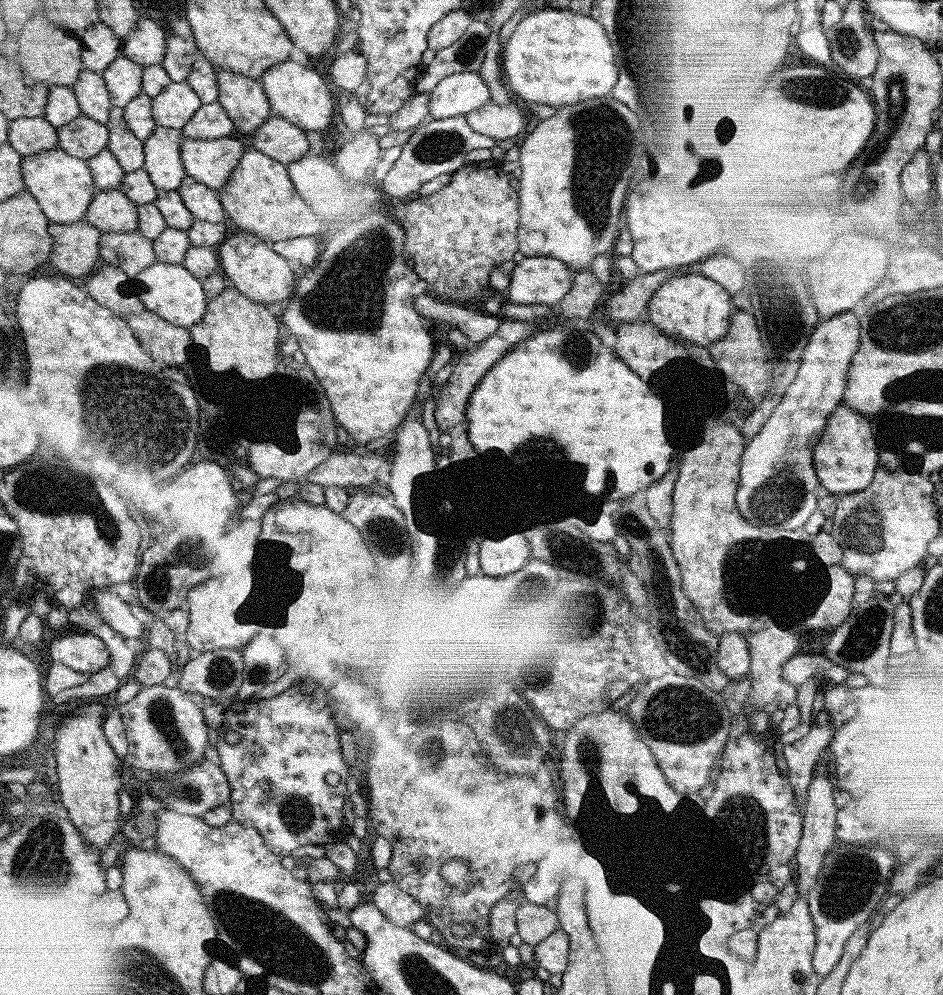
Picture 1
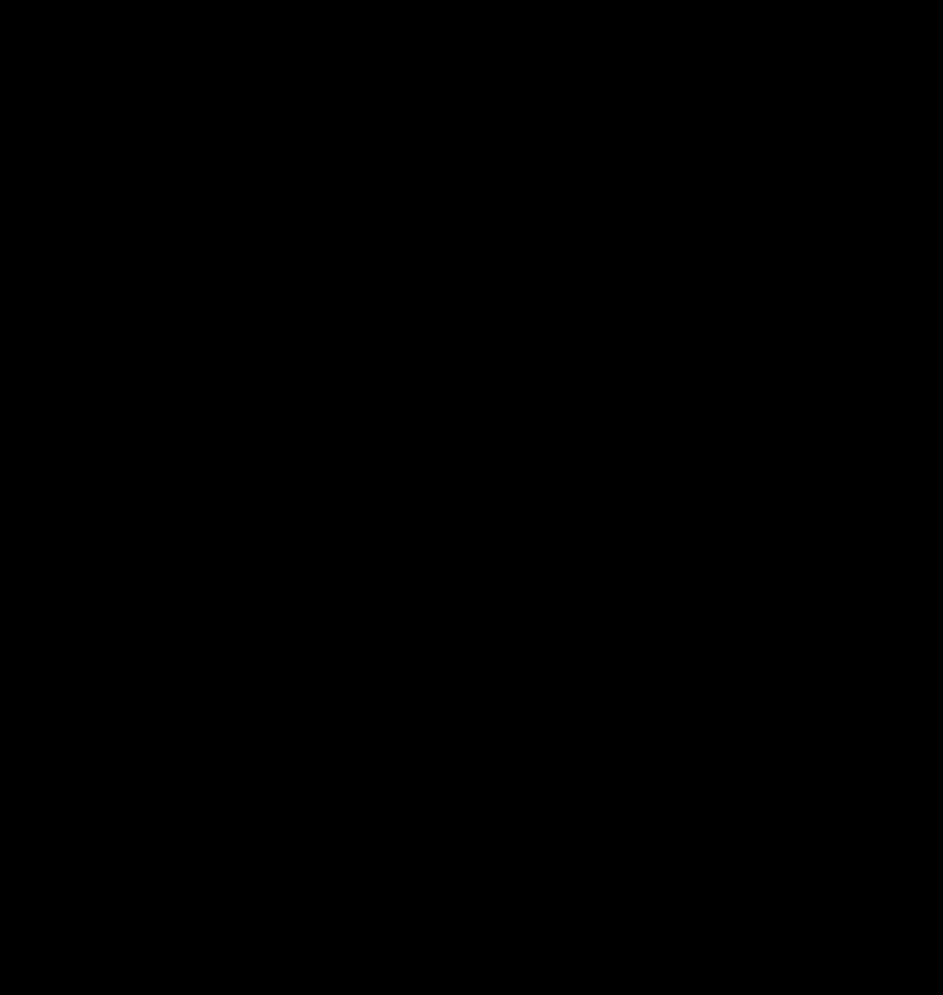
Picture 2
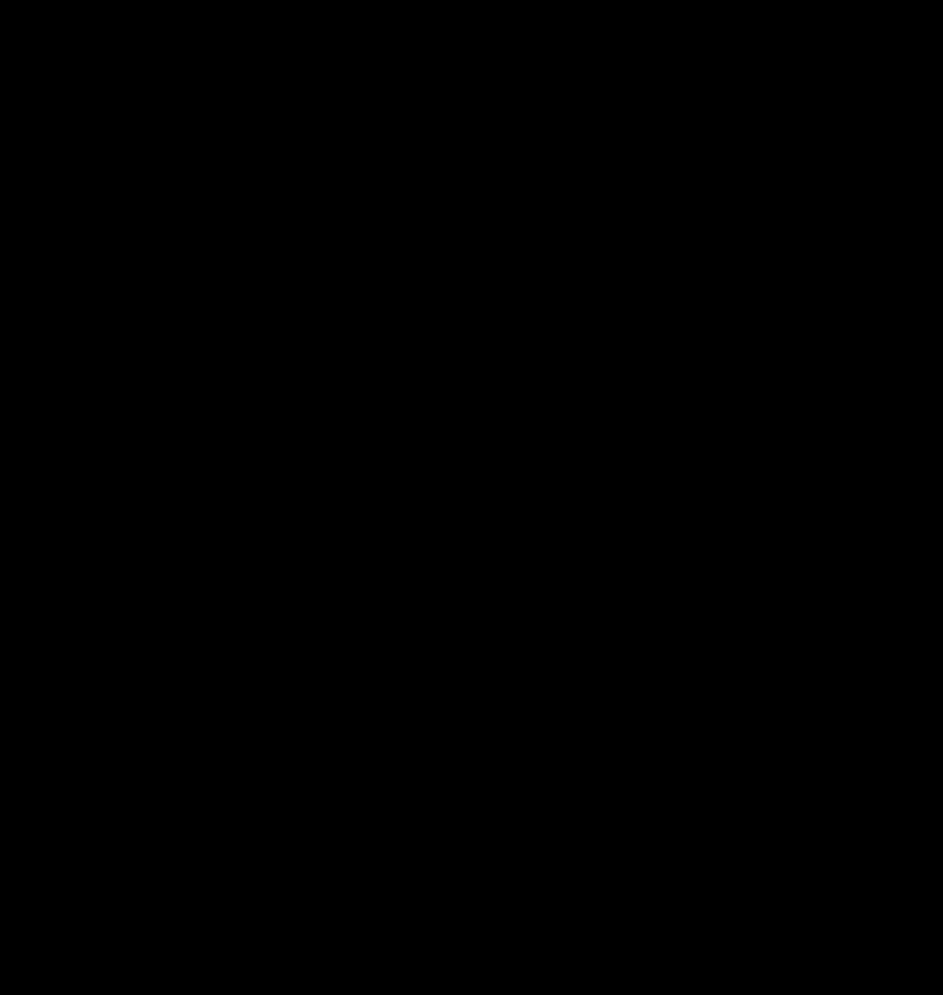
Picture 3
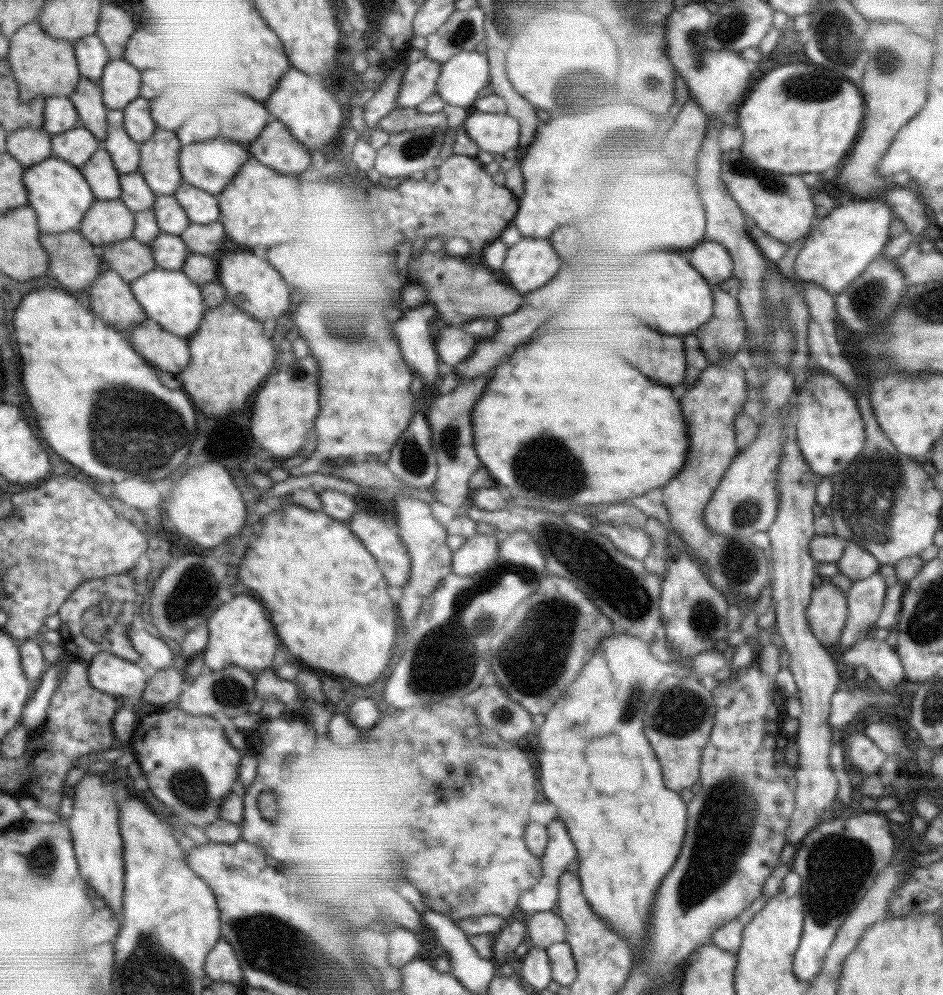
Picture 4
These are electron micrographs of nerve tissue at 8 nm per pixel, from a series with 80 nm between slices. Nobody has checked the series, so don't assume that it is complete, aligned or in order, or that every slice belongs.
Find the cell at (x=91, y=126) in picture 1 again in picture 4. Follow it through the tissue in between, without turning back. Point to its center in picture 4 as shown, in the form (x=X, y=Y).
(x=75, y=146)

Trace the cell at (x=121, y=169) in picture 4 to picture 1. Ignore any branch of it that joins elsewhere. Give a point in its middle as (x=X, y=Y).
(x=129, y=151)

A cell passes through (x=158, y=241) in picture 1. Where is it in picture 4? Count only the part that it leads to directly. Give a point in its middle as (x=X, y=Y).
(x=169, y=252)

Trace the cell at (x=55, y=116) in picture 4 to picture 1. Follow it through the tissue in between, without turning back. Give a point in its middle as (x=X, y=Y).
(x=61, y=107)

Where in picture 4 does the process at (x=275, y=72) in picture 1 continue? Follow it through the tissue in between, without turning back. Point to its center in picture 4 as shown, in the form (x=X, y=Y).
(x=311, y=114)

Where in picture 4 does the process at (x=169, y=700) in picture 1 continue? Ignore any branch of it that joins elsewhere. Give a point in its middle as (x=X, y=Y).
(x=189, y=765)

